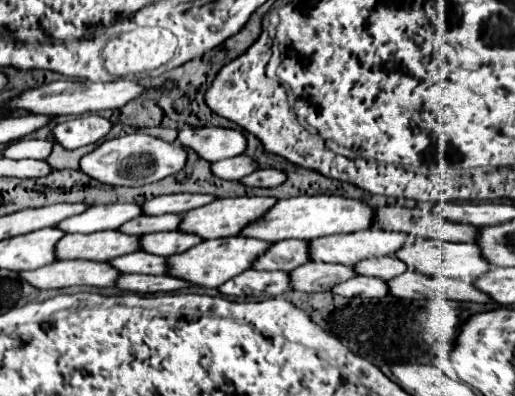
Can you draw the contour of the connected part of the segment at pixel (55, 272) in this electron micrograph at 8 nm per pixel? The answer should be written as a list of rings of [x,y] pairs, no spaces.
[[[84,259],[56,261],[48,267],[36,271],[22,271],[20,277],[38,289],[60,289],[70,285],[92,285],[92,287],[112,287],[120,271],[110,263],[88,263]]]

